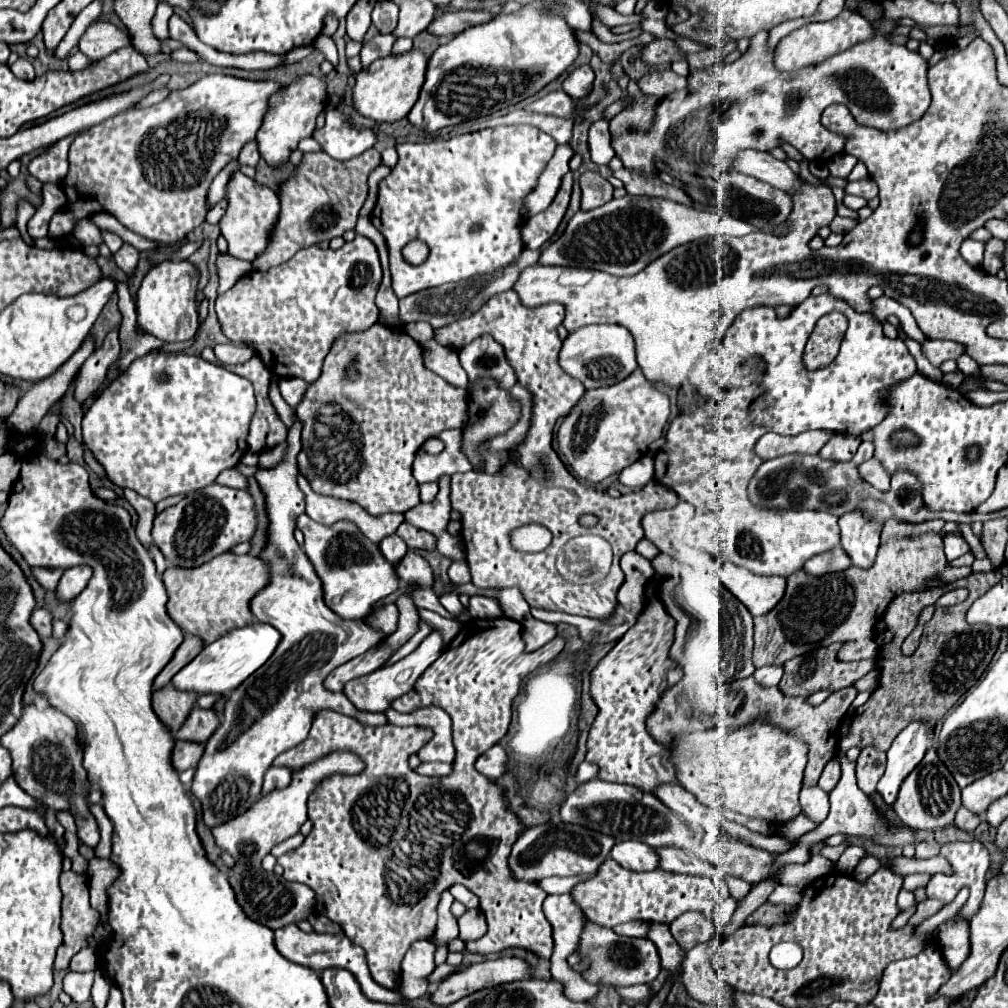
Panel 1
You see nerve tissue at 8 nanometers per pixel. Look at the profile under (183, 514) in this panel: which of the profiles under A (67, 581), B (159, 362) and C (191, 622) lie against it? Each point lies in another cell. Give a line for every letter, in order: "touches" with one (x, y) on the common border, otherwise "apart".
A: apart
B: touches (198, 488)
C: touches (200, 564)

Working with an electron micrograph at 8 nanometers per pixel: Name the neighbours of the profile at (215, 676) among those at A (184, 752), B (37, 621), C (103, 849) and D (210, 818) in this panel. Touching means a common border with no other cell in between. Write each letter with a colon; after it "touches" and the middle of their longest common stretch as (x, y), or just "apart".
A: apart
B: apart
C: apart
D: touches (267, 659)

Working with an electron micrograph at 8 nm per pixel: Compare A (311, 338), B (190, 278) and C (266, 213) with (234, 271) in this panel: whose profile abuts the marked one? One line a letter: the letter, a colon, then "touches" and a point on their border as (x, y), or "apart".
A: touches (235, 283)
B: apart
C: touches (237, 257)

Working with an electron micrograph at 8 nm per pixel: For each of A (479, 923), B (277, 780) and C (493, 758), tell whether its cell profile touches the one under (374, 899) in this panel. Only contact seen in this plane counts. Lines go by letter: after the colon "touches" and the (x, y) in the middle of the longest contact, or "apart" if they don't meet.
A: touches (487, 926)
B: touches (284, 767)
C: touches (477, 759)

